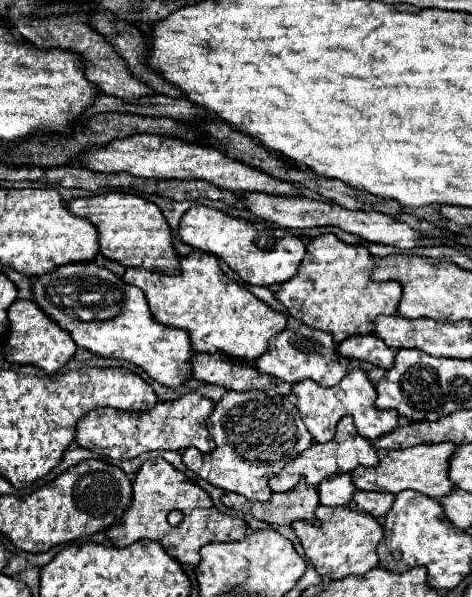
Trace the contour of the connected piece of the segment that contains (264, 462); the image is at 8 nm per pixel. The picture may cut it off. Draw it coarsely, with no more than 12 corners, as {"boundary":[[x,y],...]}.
{"boundary":[[226,391],[206,425],[212,453],[184,465],[270,501],[268,481],[314,443],[298,407]]}

